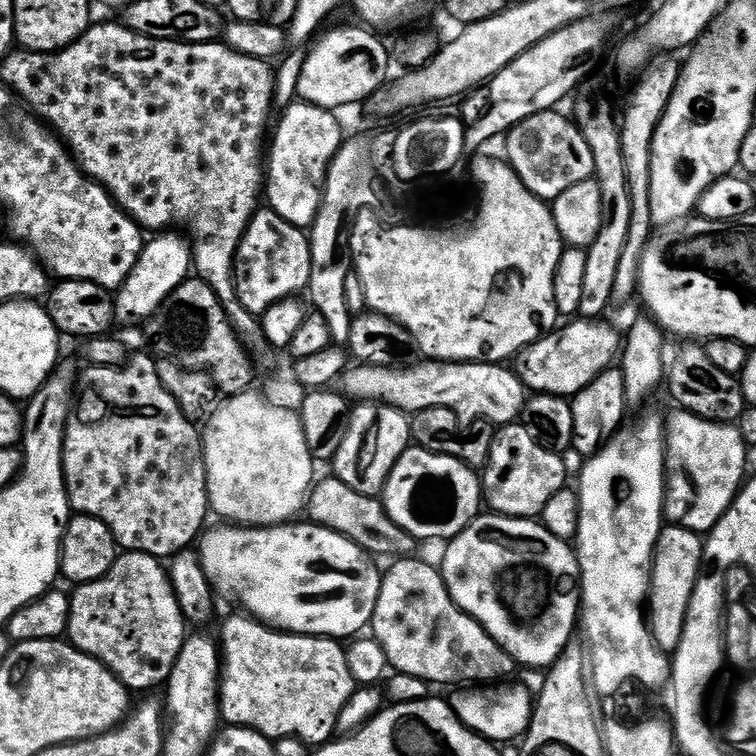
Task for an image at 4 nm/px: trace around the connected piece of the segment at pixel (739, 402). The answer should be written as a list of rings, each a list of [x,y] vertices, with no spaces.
[[[688,342],[685,348],[680,348],[676,352],[676,357],[671,357],[666,368],[666,388],[672,391],[672,396],[677,400],[679,407],[686,412],[692,412],[696,416],[701,416],[704,420],[714,420],[717,424],[736,424],[746,407],[746,401],[740,389],[737,377],[726,374],[706,358],[706,350],[696,342]]]

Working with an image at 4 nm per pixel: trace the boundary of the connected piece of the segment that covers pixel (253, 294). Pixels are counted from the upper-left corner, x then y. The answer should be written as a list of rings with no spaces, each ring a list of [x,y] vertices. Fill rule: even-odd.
[[[257,210],[236,247],[236,294],[248,312],[257,318],[263,317],[264,311],[277,304],[279,300],[293,297],[307,289],[311,265],[312,245],[309,233],[286,222],[277,212]]]

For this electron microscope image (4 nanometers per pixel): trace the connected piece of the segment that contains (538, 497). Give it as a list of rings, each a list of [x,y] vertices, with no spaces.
[[[523,423],[503,425],[492,437],[488,462],[482,469],[482,496],[487,507],[489,504],[493,513],[502,516],[539,517],[546,502],[566,487],[568,468],[564,459],[561,453],[543,448]]]

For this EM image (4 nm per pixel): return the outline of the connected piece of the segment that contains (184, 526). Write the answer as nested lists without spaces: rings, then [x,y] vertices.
[[[133,355],[128,363],[119,369],[95,366],[88,366],[85,369],[85,372],[83,369],[79,373],[78,391],[74,396],[72,415],[69,416],[68,428],[64,431],[64,485],[68,491],[71,511],[106,522],[106,526],[114,534],[117,545],[129,552],[145,552],[157,558],[171,558],[177,552],[191,549],[205,527],[204,519],[210,516],[208,475],[204,465],[204,442],[201,429],[193,421],[188,420],[186,414],[182,414],[178,402],[168,393],[166,386],[162,386],[162,378],[158,378],[156,360],[153,357]]]

